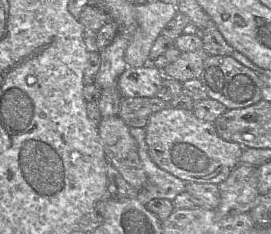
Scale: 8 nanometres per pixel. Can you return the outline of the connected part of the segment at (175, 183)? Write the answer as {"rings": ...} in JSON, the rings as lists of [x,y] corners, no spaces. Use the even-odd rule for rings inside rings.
{"rings":[[[130,127],[130,133],[137,141],[138,154],[147,175],[145,187],[139,191],[143,200],[174,200],[186,190],[187,183],[158,167],[150,158],[146,143],[145,128]]]}

